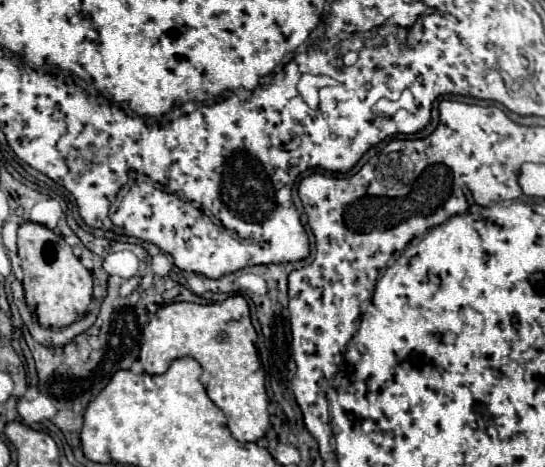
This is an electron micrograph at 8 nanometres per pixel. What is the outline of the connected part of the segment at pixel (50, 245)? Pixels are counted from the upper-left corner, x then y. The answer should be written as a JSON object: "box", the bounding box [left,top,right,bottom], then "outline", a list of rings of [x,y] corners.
{"box":[17,222,93,326],"outline":[[[23,222],[17,230],[17,248],[24,274],[25,299],[28,304],[35,304],[39,324],[67,326],[81,318],[91,302],[93,280],[91,272],[75,258],[71,246],[67,246],[57,232],[45,228],[43,224]]]}

